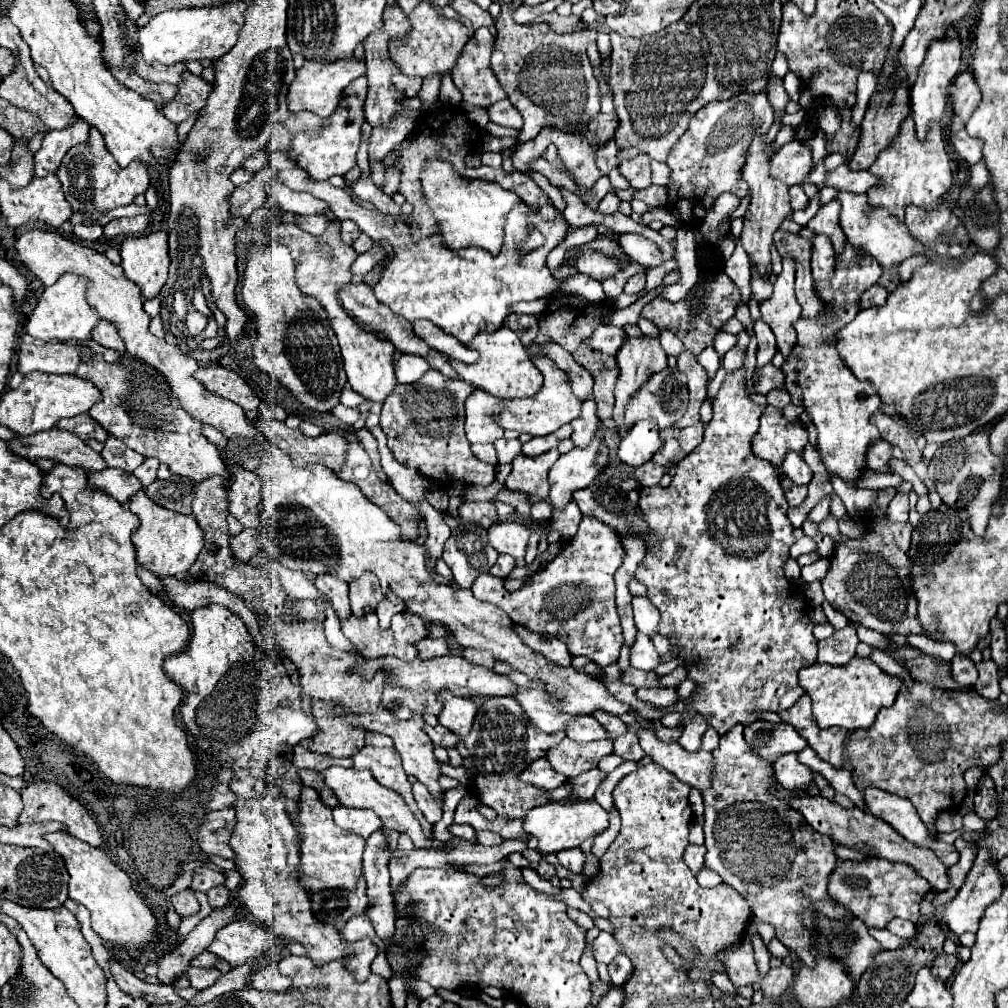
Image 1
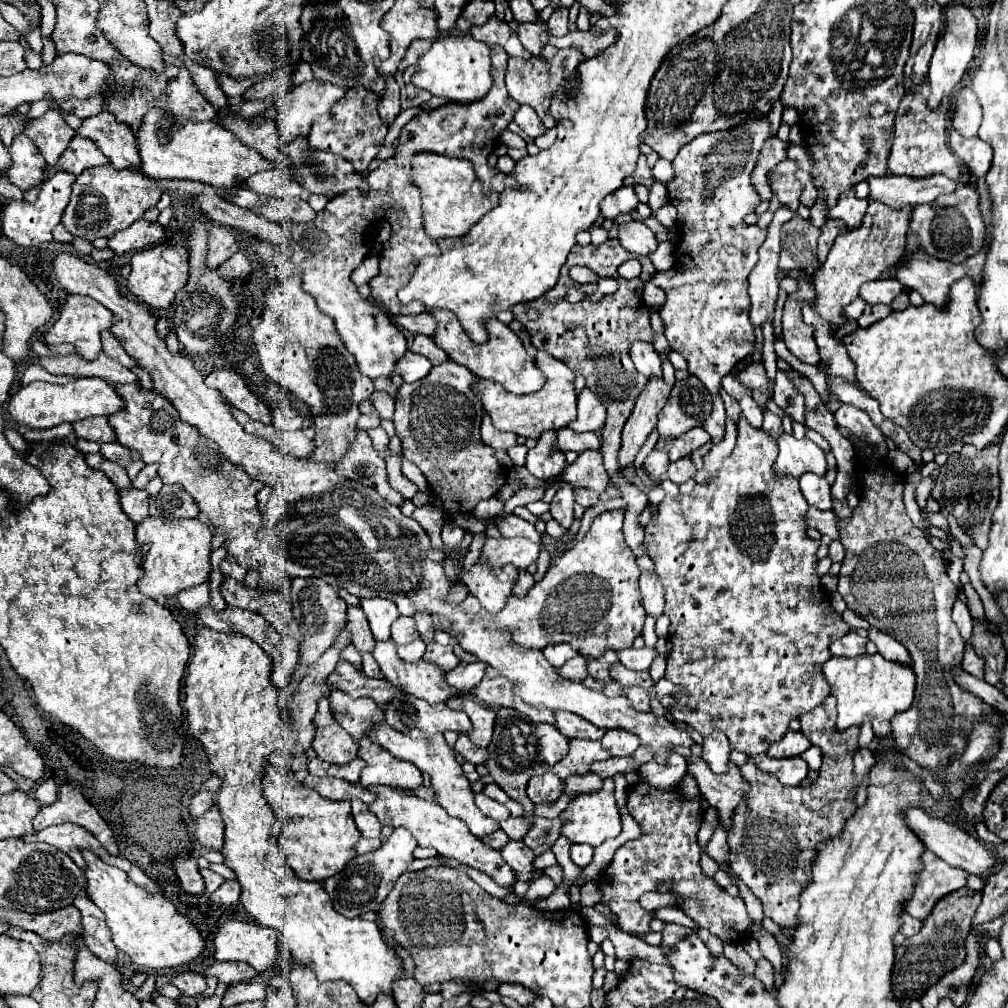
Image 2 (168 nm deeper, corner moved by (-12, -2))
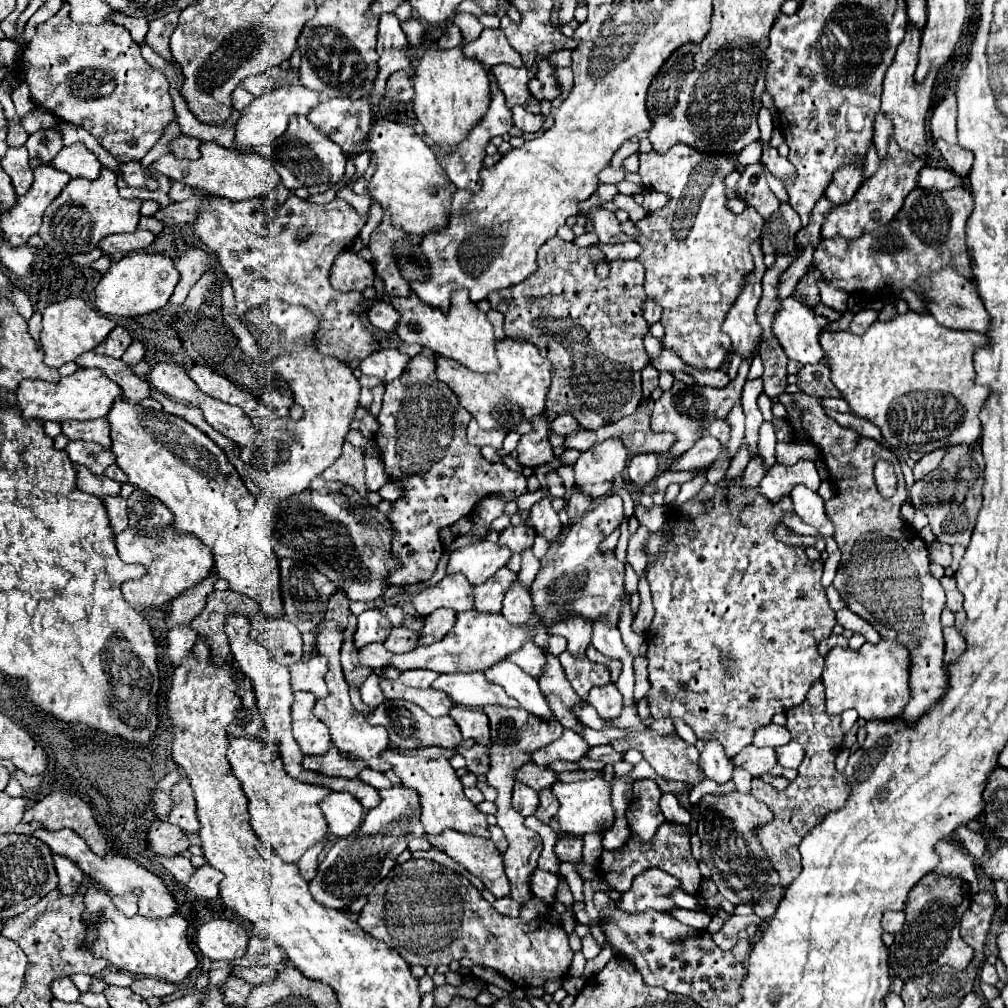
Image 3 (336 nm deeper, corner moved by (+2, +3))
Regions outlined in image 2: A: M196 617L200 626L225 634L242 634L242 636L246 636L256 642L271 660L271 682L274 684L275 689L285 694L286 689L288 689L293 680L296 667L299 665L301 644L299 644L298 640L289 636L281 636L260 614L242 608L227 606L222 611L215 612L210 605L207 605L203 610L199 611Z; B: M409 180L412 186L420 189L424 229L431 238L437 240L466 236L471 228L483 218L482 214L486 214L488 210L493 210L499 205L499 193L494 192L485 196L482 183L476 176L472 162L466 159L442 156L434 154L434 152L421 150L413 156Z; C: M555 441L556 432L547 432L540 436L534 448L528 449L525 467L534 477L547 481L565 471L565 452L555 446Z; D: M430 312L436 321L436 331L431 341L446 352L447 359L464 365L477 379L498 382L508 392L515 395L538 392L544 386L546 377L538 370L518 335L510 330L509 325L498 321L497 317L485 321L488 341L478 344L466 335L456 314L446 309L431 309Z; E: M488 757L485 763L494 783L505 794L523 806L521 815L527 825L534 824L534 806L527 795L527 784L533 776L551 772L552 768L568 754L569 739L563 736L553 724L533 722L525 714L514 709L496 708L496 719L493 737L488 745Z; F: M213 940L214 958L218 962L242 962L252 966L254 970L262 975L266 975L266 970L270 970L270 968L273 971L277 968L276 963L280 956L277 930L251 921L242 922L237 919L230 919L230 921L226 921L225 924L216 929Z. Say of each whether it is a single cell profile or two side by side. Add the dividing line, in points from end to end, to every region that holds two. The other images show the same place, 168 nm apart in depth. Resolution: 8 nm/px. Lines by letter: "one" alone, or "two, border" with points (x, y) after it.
A: one
B: one
C: one
D: one
E: one
F: one

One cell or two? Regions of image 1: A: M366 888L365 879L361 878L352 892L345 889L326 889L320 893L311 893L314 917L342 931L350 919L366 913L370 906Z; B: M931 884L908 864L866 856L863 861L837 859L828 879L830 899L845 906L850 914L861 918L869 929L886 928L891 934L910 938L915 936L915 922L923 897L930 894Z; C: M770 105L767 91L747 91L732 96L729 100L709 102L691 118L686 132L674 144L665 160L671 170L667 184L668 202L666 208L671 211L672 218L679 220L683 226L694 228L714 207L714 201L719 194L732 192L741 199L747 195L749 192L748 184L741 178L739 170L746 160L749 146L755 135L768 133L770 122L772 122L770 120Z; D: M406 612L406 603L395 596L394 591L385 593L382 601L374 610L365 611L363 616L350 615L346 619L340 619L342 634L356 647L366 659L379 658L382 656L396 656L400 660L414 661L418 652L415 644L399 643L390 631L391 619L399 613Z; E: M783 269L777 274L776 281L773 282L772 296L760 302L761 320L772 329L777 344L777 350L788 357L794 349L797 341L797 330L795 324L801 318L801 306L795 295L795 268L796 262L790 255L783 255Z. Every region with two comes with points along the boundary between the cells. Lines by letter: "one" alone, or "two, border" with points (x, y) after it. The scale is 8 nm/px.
A: one
B: two, border (914, 923), (896, 916), (886, 927)
C: one
D: two, border (374, 609), (378, 618), (378, 625), (383, 630), (389, 630)
E: one

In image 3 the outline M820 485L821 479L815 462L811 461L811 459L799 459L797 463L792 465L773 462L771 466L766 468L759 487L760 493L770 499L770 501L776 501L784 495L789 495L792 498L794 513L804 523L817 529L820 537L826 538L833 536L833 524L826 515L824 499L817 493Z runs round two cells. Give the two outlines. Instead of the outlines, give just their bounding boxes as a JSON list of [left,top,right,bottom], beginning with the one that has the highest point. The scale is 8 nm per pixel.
[[759,459,821,501],[789,485,833,537]]

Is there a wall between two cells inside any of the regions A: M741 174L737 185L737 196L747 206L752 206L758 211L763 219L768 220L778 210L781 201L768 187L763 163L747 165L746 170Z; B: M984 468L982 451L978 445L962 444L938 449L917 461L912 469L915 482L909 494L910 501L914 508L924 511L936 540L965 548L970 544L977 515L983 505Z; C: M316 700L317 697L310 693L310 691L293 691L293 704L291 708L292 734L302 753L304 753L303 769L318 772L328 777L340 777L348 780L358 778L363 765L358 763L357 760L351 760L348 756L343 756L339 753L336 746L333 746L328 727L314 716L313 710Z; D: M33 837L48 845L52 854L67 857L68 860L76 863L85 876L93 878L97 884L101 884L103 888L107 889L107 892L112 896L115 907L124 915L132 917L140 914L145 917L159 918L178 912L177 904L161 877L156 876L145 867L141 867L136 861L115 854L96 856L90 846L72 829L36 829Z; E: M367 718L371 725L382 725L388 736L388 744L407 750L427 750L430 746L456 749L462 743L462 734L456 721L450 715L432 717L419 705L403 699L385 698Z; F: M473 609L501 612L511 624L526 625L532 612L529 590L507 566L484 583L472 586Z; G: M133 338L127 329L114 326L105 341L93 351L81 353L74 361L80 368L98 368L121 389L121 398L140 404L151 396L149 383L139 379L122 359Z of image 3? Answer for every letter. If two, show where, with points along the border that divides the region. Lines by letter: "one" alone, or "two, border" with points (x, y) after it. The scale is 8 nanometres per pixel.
A: one
B: two, border (947, 449), (940, 464), (915, 481)
C: two, border (332, 745), (322, 755), (304, 756)
D: two, border (111, 894), (135, 893), (137, 913)
E: one
F: two, border (516, 577), (505, 591), (500, 611)
G: two, border (93, 351), (114, 358), (121, 358)

